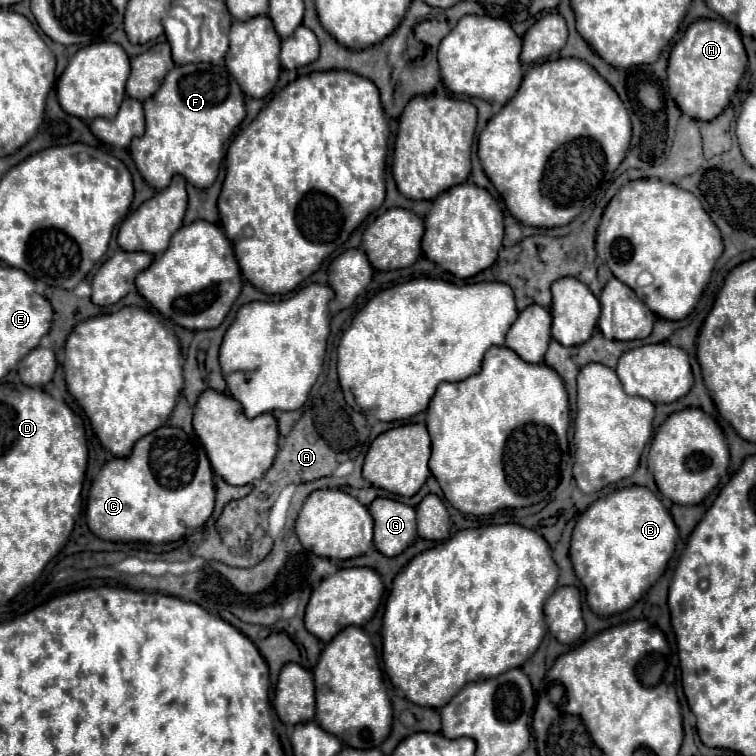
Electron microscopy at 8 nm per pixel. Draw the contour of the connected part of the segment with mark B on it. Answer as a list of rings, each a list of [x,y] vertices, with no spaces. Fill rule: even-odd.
[[[644,486],[618,489],[604,498],[598,498],[594,504],[590,504],[580,514],[574,526],[572,546],[570,546],[570,560],[578,580],[586,588],[586,602],[590,610],[598,616],[612,616],[634,606],[652,588],[652,584],[664,574],[666,564],[676,548],[676,538],[678,538],[678,528],[670,512]]]

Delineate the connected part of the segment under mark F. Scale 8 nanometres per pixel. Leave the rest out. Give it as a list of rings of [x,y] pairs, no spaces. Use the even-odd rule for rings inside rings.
[[[184,64],[176,66],[168,72],[164,78],[164,84],[158,88],[154,96],[150,96],[144,102],[144,114],[146,114],[146,132],[140,138],[134,138],[130,142],[130,156],[142,174],[142,178],[156,190],[164,190],[172,176],[180,174],[186,182],[190,182],[196,188],[208,188],[214,184],[220,164],[224,160],[226,146],[236,130],[236,126],[244,120],[244,94],[240,92],[240,86],[230,76],[224,64]]]

